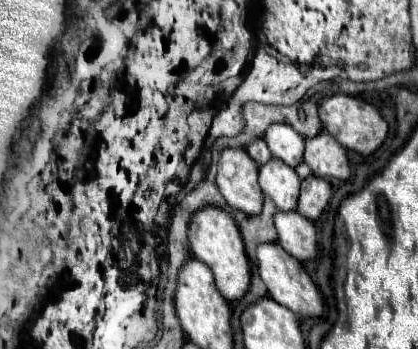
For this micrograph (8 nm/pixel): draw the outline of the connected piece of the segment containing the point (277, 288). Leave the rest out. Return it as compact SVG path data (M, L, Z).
M276 242L260 244L258 250L256 250L256 256L258 256L260 278L264 280L268 294L276 302L280 302L282 306L290 308L292 312L296 312L300 316L322 316L322 296L320 296L318 288L314 286L312 278L306 274L306 270L302 268L302 264L296 258L292 258Z

